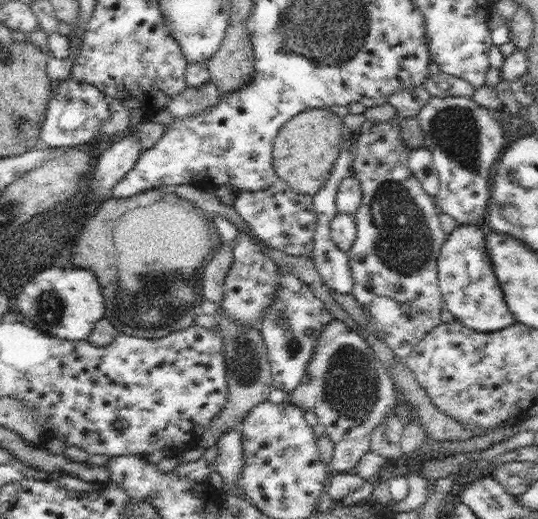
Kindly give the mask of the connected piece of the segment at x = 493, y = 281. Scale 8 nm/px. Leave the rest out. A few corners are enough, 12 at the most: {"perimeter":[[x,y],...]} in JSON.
{"perimeter":[[457,225],[437,259],[444,307],[466,327],[514,323],[486,237]]}

